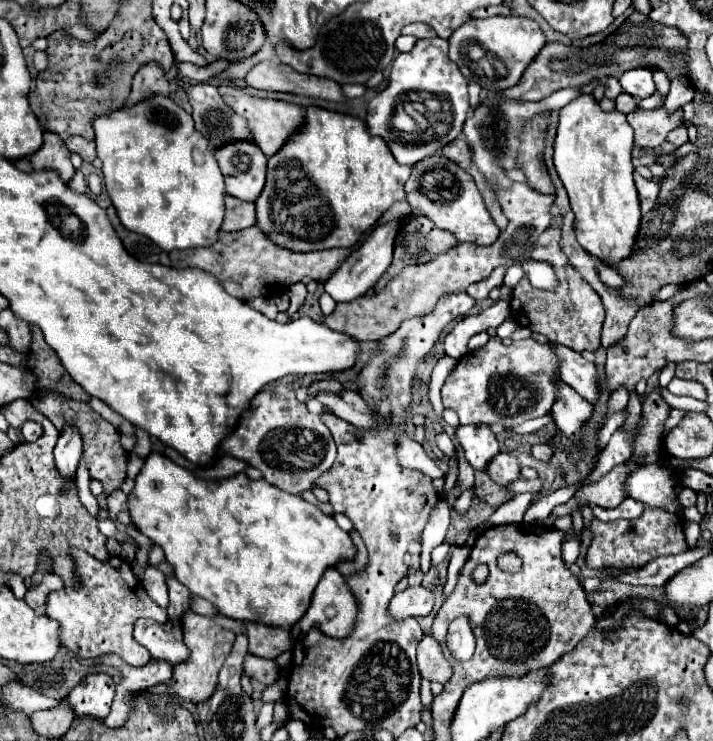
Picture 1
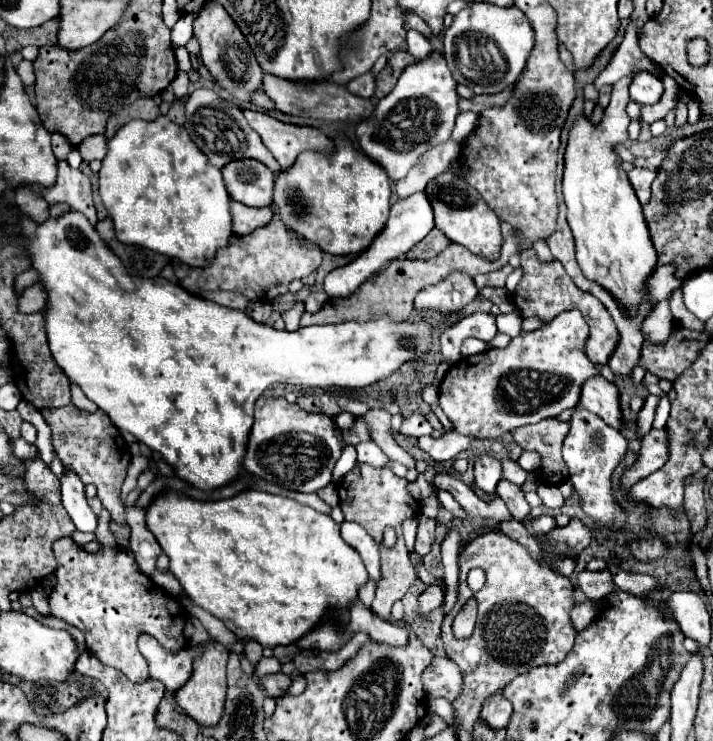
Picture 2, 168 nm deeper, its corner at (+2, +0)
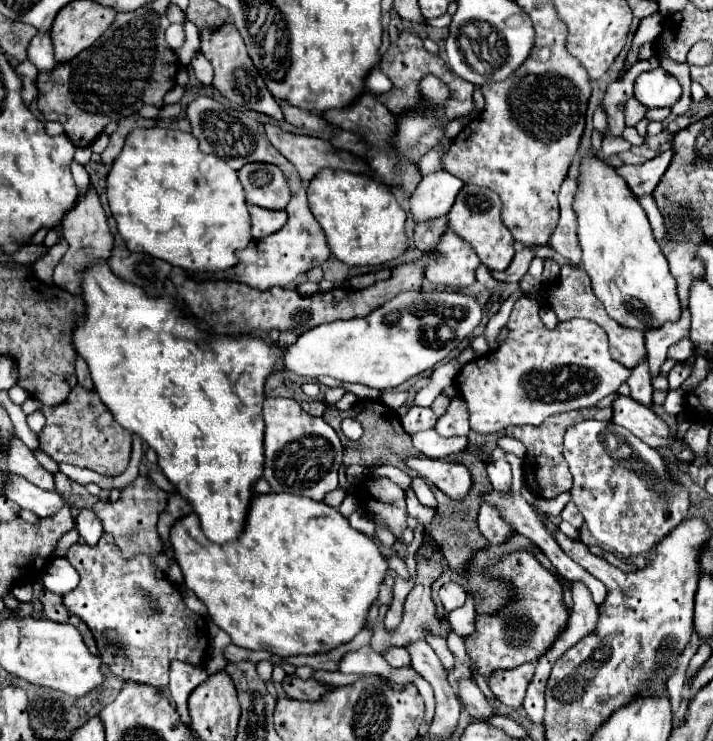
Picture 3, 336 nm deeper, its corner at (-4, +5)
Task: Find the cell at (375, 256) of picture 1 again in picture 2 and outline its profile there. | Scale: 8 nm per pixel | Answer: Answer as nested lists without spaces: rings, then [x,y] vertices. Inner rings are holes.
[[[416,192],[408,198],[402,198],[398,200],[392,210],[390,210],[390,218],[388,218],[388,224],[386,228],[380,232],[380,236],[376,236],[376,240],[372,242],[372,246],[358,254],[350,264],[342,266],[342,268],[336,268],[332,270],[326,280],[324,280],[324,292],[330,296],[330,298],[346,298],[350,294],[356,292],[356,288],[372,278],[382,266],[386,266],[390,260],[406,254],[414,244],[418,244],[430,230],[434,228],[434,214],[432,214],[432,204],[426,196],[426,192]]]

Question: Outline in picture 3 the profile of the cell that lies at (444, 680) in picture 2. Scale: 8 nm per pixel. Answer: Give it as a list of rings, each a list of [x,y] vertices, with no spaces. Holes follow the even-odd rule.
[[[460,679],[458,681],[458,697],[460,697],[464,709],[472,717],[490,717],[496,713],[496,709],[482,695],[482,691],[478,689],[474,679]]]

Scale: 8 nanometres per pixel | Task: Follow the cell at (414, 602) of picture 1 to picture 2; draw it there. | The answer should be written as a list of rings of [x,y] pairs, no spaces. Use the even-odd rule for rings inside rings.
[[[428,586],[422,596],[418,598],[420,604],[420,612],[426,616],[430,614],[434,608],[438,608],[444,602],[444,590],[440,586]]]

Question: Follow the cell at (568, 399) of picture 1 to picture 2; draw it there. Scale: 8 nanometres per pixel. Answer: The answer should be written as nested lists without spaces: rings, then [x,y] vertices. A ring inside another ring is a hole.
[[[580,406],[574,408],[570,426],[572,428],[562,446],[562,458],[568,466],[568,472],[570,472],[568,478],[580,498],[584,514],[588,518],[592,518],[592,522],[598,524],[600,528],[608,528],[612,532],[624,530],[628,524],[626,512],[614,500],[610,478],[612,478],[616,466],[620,464],[620,460],[628,452],[628,440],[618,430],[614,430],[606,422],[602,422],[602,418],[594,416],[592,412],[588,412],[586,408],[580,408]]]

